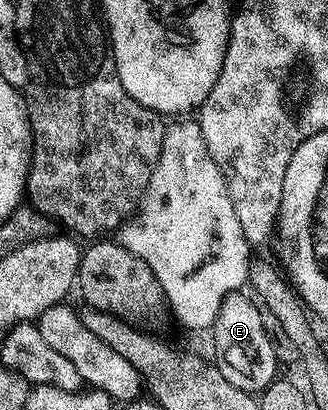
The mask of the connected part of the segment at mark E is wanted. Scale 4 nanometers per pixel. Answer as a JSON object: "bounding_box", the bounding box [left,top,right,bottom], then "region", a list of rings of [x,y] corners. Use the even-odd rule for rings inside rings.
{"bounding_box":[210,290,280,394],"region":[[[239,290],[226,296],[219,306],[219,314],[215,318],[210,335],[212,334],[216,352],[214,360],[222,376],[236,388],[258,394],[269,387],[277,377],[276,370],[280,368],[280,363],[276,359],[265,325],[262,324],[259,305],[247,293],[245,294]]]}

